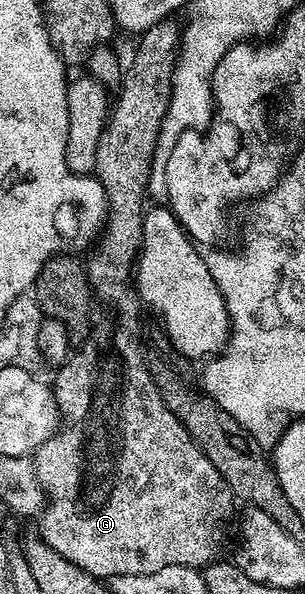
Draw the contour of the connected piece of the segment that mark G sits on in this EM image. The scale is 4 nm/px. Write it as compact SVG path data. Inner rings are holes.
M173 18L163 19L155 26L148 28L146 32L140 33L138 40L141 41L138 42L137 49L134 50L129 64L127 60L127 67L124 69L120 85L116 89L116 92L118 91L117 96L115 92L115 99L112 101L111 111L105 122L105 129L99 138L99 146L95 150L93 172L96 175L99 187L105 191L107 215L104 229L96 241L96 243L98 242L97 249L90 254L89 264L87 260L87 279L94 297L98 301L101 299L111 311L117 312L118 324L111 325L106 332L97 332L94 336L87 337L85 345L78 352L76 349L68 360L56 369L57 377L51 380L51 387L57 403L60 427L53 433L51 439L37 448L32 457L35 474L43 486L46 497L45 511L39 517L39 523L41 523L39 538L47 546L51 546L51 550L55 550L60 556L67 558L67 562L79 566L87 574L98 578L112 578L123 574L155 574L155 570L163 570L163 566L183 566L184 564L188 568L200 569L202 566L214 563L220 557L217 555L225 548L225 539L229 536L229 519L233 516L234 506L237 506L233 492L228 488L227 482L223 482L219 470L215 470L215 466L211 466L207 454L203 454L200 446L191 438L191 434L187 434L183 422L179 422L179 418L175 418L175 414L171 414L171 410L167 410L167 406L149 373L146 353L141 353L141 344L137 341L139 301L134 295L135 288L131 283L131 273L134 271L134 261L136 261L143 243L143 217L147 211L145 200L147 201L147 189L153 167L153 151L157 149L157 136L161 133L161 123L171 100L173 71L177 65L181 47L182 29L175 21L176 19Z

